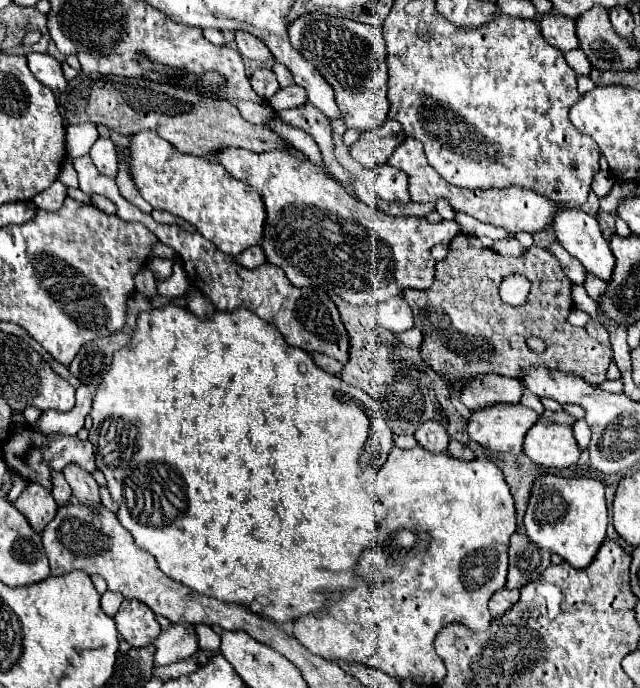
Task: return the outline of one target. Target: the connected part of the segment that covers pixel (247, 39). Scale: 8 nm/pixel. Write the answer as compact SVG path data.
M236 32L236 44L238 44L238 52L250 60L256 62L272 60L272 54L266 48L266 44L248 32Z

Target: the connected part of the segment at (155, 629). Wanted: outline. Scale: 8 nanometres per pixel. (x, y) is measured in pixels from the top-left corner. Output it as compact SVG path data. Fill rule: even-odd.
M124 600L114 620L120 636L134 648L152 644L160 634L160 624L156 622L154 612L138 600Z

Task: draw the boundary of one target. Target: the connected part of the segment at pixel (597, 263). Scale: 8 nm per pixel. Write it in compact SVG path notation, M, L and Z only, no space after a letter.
M558 208L554 212L554 220L552 220L552 230L556 234L556 240L574 256L578 258L584 268L588 272L592 272L594 276L602 278L602 280L610 280L612 276L612 268L614 268L614 256L610 252L610 246L608 246L608 240L602 238L602 232L600 232L600 226L596 222L596 218L588 216L586 212L582 210L568 210L568 208Z

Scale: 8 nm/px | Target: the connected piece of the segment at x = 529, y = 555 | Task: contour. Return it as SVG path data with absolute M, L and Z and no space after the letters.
M514 534L510 542L510 566L506 588L522 588L536 580L550 566L550 552L532 544L526 536Z

